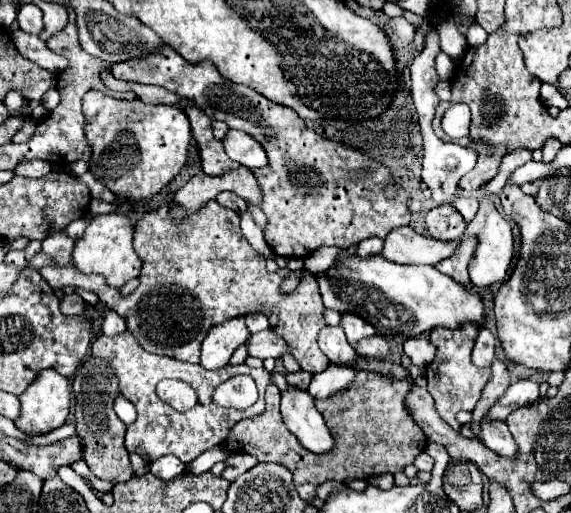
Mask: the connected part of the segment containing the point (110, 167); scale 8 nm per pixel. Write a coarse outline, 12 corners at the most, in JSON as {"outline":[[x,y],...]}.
{"outline":[[84,95],[92,175],[144,201],[184,167],[176,105]]}

